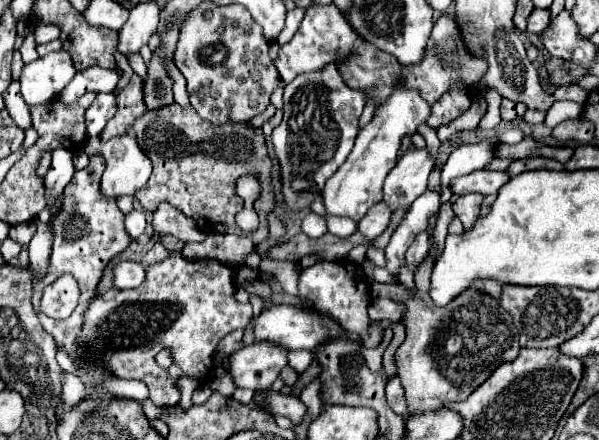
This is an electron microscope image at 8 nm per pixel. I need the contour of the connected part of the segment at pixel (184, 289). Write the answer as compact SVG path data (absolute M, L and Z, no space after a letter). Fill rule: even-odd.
M167 257L163 263L157 263L147 271L145 281L137 289L109 289L107 293L93 297L89 309L85 311L81 337L77 337L77 361L85 365L105 365L119 379L139 379L149 387L149 397L155 405L173 407L179 403L179 389L175 387L175 381L181 375L193 375L199 379L207 377L213 367L213 351L217 343L233 329L245 329L251 317L251 305L235 301L233 273L227 265L213 259L189 261L183 257ZM161 349L169 349L173 359L171 367L165 371L155 361L155 355Z

